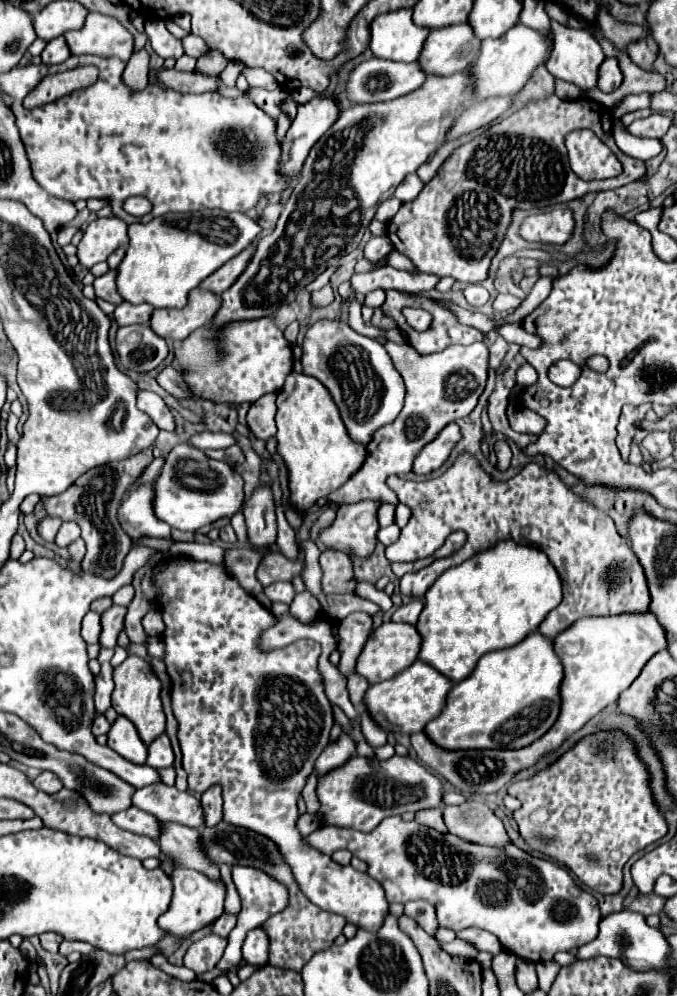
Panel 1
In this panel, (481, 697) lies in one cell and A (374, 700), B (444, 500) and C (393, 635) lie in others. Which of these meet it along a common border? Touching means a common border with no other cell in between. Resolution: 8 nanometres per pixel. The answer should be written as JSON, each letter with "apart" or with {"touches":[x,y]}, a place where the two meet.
{"A":{"touches":[442,710]},"B":{"touches":[544,634]},"C":"apart"}

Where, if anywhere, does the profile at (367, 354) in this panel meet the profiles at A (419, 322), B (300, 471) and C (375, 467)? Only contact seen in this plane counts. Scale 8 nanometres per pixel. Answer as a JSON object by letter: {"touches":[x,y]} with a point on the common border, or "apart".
{"A":"apart","B":{"touches":[336,407]},"C":{"touches":[403,397]}}

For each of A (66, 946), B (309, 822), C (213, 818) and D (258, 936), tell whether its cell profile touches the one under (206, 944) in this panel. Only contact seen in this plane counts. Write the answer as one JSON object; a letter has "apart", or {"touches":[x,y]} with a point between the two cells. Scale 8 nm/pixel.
{"A":"apart","B":"apart","C":"apart","D":"apart"}

